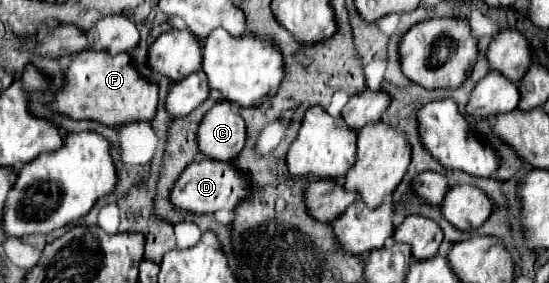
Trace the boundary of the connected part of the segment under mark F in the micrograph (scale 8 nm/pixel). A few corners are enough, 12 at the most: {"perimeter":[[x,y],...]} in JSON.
{"perimeter":[[85,50],[53,110],[107,126],[151,122],[159,84],[127,52]]}

